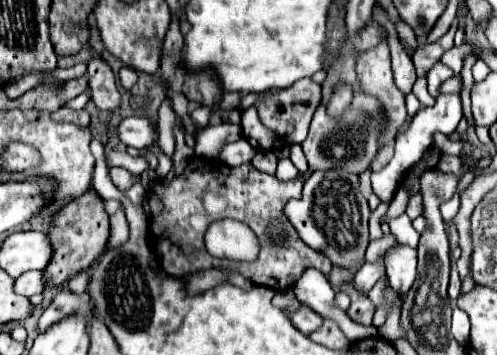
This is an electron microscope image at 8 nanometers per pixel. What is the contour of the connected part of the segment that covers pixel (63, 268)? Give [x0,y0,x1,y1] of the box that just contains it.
[45,191,111,288]

